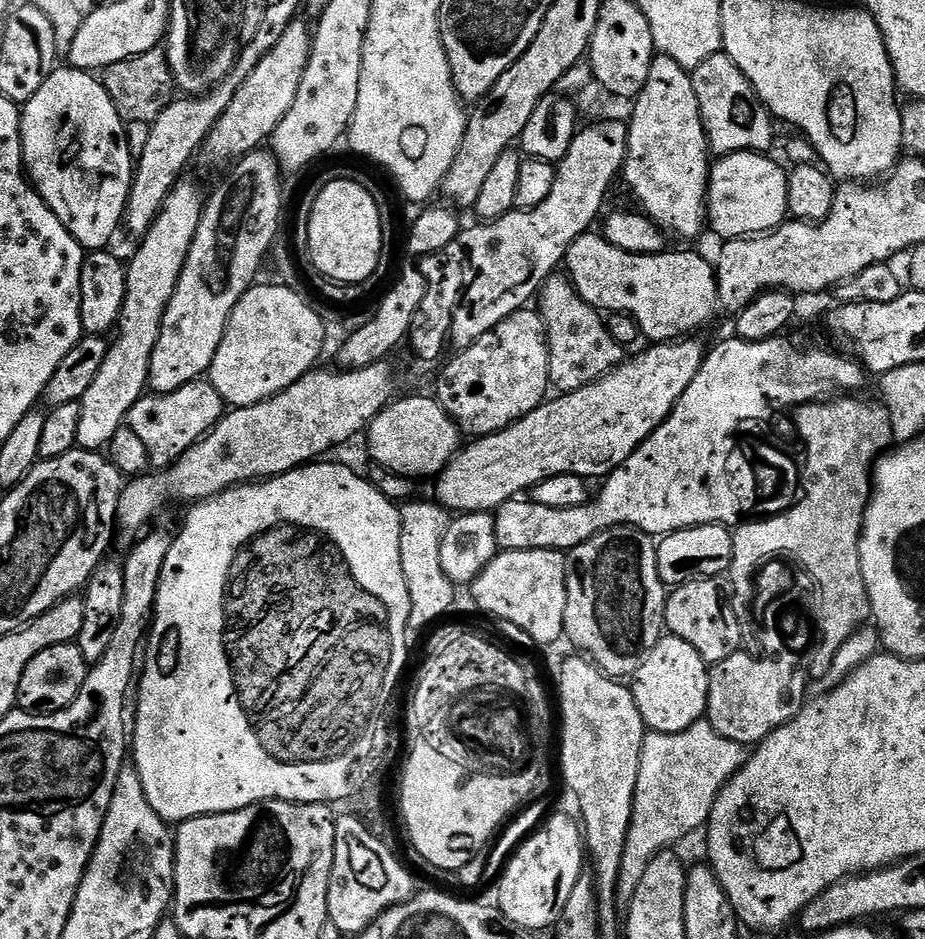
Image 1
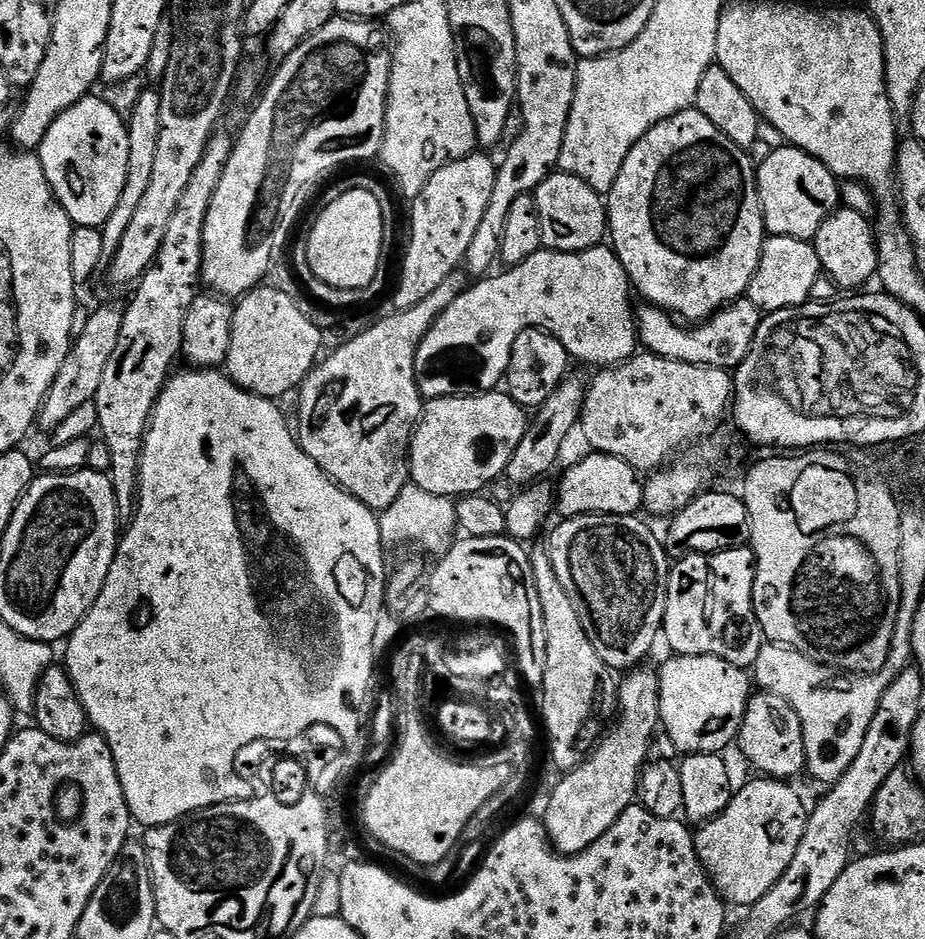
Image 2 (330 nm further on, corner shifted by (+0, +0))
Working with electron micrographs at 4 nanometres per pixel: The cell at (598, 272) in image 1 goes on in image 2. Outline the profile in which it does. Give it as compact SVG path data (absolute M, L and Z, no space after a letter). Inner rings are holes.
M747 298L733 300L727 308L695 326L685 326L677 322L663 308L658 308L655 304L645 303L643 307L635 309L636 326L639 343L647 351L678 362L705 364L729 370L735 370L746 358L746 354L750 354L754 334L758 334L758 326L762 319L760 309Z

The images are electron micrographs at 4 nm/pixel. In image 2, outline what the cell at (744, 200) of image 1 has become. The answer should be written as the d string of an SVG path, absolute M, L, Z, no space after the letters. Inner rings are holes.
M776 148L756 168L756 189L764 211L765 229L773 236L815 241L818 226L841 207L838 178L822 162L800 148Z

